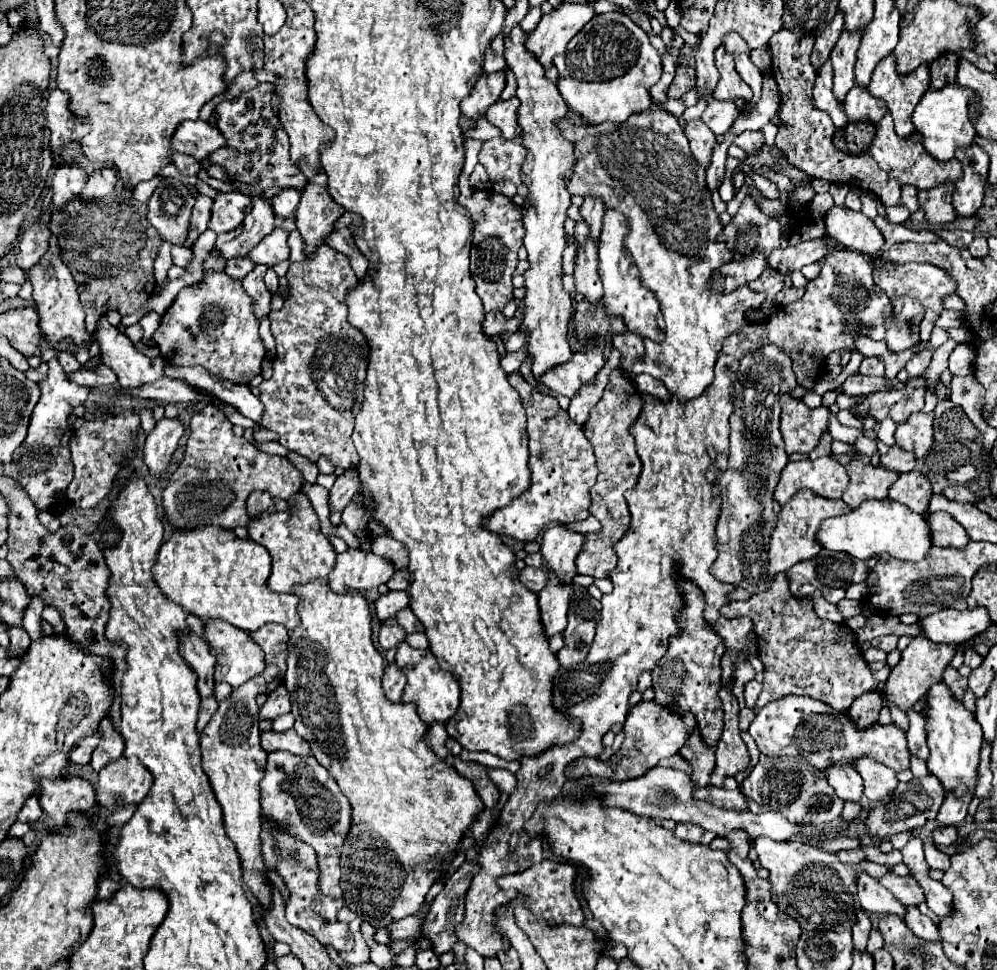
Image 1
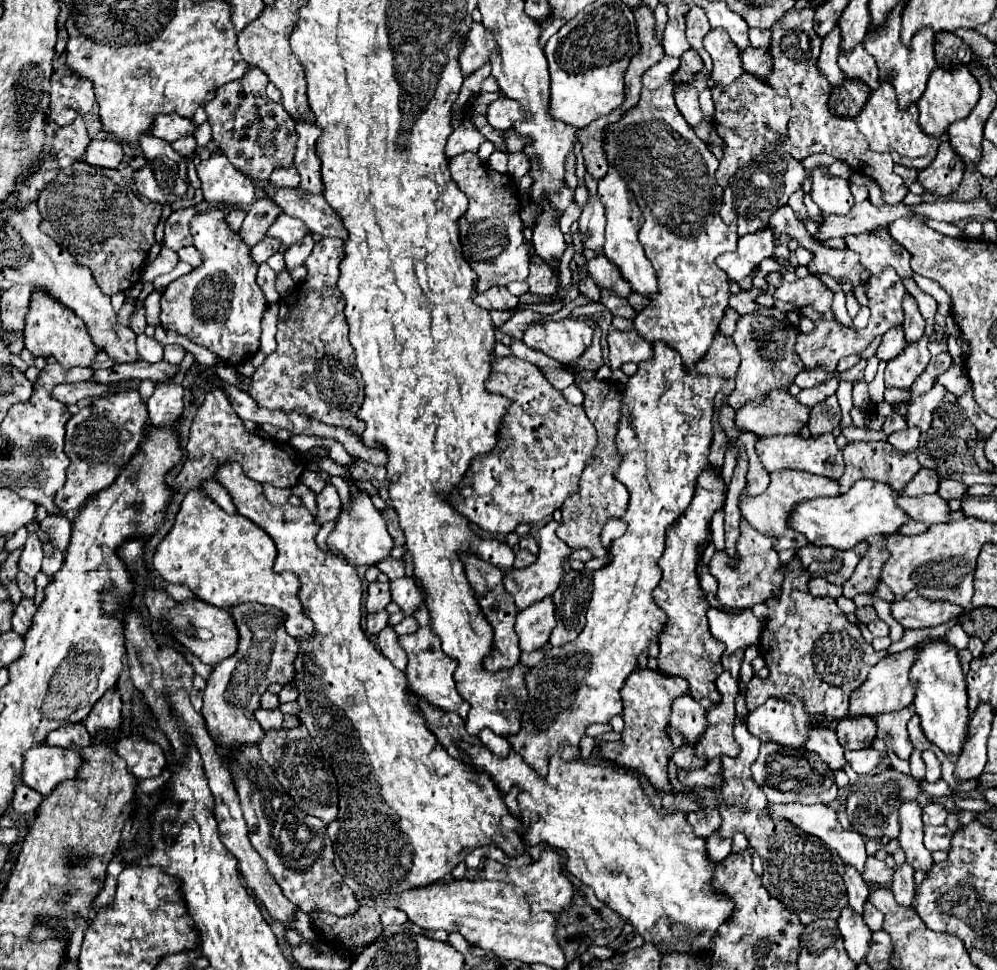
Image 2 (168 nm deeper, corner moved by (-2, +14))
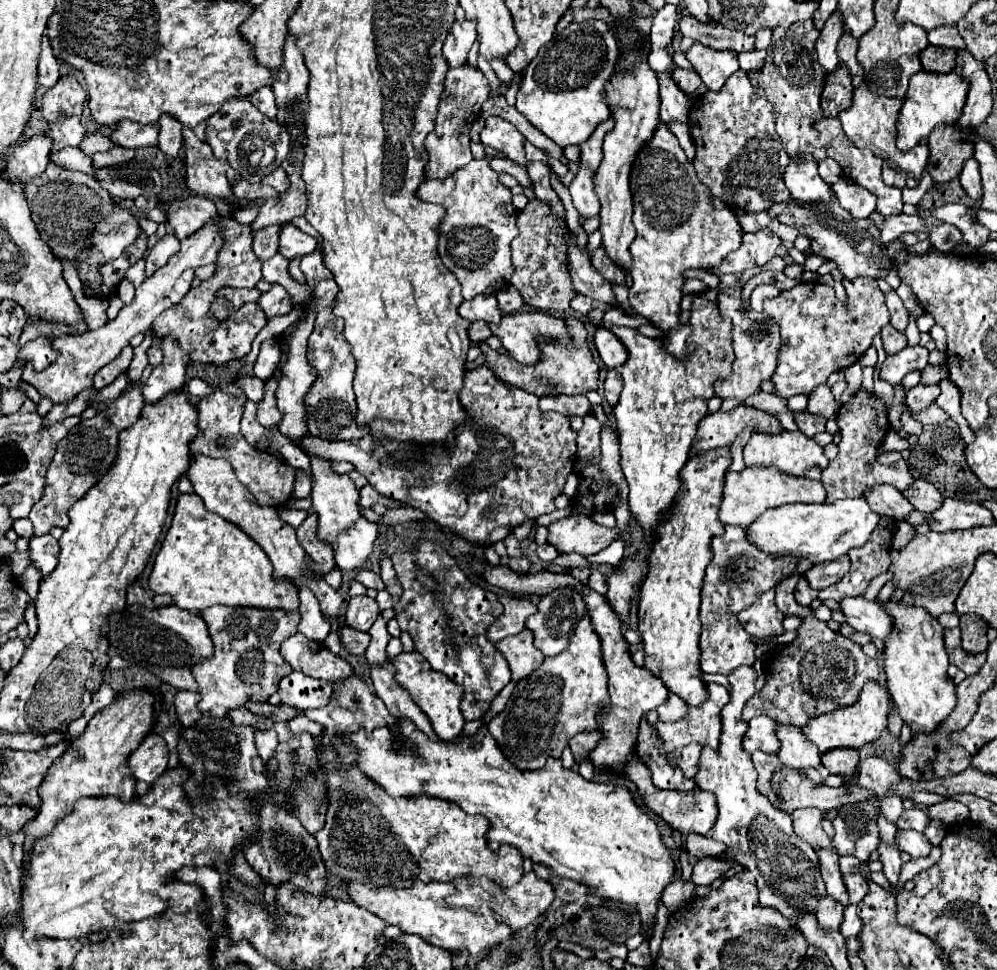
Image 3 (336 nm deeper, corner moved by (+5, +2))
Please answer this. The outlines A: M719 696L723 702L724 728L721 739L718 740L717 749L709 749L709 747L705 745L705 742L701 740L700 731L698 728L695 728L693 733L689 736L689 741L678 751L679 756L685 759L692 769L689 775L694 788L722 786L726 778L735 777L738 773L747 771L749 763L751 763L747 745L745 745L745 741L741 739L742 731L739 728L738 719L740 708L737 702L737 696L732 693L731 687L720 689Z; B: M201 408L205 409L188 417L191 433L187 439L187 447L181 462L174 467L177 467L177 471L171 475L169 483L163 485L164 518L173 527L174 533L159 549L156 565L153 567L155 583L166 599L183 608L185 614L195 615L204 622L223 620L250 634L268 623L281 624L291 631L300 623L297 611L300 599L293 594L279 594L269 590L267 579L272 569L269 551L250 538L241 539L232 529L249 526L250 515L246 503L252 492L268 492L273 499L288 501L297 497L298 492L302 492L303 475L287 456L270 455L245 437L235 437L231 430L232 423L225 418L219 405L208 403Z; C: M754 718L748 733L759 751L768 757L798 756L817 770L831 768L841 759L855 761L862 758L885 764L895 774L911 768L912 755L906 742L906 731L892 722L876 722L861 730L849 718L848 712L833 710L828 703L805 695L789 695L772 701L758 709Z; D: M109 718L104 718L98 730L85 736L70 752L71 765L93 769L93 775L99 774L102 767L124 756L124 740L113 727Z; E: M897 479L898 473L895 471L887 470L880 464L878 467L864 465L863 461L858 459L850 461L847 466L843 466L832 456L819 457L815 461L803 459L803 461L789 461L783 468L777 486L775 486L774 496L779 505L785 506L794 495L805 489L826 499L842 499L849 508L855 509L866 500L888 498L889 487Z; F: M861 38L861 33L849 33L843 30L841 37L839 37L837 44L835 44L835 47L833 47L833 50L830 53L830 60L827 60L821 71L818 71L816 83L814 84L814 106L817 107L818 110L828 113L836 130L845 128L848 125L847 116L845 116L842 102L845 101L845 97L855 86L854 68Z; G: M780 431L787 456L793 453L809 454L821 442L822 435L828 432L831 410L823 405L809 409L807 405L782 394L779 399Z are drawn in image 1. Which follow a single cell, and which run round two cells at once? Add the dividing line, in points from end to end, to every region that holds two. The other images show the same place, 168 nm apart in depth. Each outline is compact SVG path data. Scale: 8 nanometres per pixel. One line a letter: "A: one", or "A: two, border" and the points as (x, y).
A: two, border (714, 750), (715, 764), (709, 775), (710, 785)
B: two, border (231, 530), (219, 526), (205, 525), (174, 532)
C: one
D: two, border (98, 729), (101, 733), (100, 743), (92, 751), (88, 767)
E: two, border (845, 466), (849, 481), (842, 494), (842, 498)
F: two, border (830, 59), (833, 70), (832, 93), (841, 102)
G: one

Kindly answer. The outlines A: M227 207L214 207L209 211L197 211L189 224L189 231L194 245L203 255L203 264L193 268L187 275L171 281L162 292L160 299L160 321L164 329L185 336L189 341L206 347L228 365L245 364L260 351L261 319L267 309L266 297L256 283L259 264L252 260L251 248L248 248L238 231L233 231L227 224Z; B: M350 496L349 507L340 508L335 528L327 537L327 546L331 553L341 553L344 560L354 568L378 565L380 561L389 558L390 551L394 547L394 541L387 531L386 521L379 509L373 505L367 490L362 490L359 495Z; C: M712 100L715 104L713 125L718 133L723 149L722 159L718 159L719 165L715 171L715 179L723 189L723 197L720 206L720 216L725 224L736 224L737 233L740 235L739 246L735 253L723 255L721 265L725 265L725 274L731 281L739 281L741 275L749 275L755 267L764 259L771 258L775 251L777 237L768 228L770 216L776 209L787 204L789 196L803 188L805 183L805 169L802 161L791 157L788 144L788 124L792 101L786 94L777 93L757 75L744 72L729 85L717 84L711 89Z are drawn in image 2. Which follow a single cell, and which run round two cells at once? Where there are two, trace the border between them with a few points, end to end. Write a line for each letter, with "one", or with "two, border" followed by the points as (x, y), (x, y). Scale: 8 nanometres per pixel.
A: one
B: one
C: two, border (767, 228), (760, 228), (743, 234), (740, 237)

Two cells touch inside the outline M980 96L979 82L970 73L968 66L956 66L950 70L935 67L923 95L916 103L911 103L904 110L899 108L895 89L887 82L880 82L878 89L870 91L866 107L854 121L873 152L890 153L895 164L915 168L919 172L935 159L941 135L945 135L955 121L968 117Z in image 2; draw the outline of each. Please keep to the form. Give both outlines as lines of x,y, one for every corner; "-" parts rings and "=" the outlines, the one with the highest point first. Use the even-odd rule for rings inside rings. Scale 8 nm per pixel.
956,66
950,70
935,67
927,80
926,89
916,101
919,112
919,126
923,133
939,139
947,133
951,124
963,120
975,108
981,96
977,78
970,73
968,66
=
880,82
879,88
870,91
866,107
854,118
858,131
873,152
890,153
893,162
907,168
915,168
918,172
926,169
937,155
941,143
936,137
923,133
919,126
919,112
916,103
907,109
897,106
895,89
887,82

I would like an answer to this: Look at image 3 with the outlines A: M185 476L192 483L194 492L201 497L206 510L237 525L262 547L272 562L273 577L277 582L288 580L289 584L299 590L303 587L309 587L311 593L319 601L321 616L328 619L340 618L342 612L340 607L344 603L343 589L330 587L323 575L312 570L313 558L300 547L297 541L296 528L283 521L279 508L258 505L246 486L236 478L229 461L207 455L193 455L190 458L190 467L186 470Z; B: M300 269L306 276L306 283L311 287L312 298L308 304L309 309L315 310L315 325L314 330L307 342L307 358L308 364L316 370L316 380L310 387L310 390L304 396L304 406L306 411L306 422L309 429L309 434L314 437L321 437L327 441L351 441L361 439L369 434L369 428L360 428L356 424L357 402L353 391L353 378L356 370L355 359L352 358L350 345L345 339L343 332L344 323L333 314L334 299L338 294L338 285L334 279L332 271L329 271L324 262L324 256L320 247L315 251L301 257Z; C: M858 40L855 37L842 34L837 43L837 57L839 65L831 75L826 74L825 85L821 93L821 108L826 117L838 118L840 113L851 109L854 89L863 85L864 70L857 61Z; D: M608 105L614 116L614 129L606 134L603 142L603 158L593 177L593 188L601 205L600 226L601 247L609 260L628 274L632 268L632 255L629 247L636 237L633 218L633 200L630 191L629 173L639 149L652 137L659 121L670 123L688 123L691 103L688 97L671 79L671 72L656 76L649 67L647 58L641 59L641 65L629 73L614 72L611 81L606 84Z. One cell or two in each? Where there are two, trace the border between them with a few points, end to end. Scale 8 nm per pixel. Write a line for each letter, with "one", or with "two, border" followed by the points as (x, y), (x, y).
A: one
B: one
C: two, border (839, 64), (841, 63), (847, 69), (852, 84), (855, 87)
D: two, border (657, 76), (658, 113), (661, 120)

